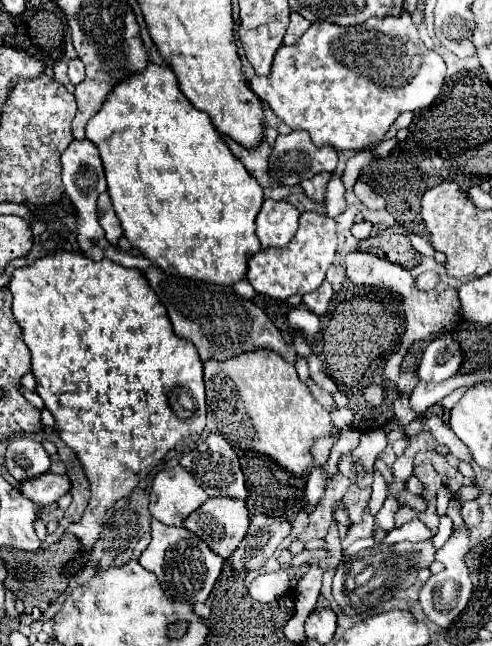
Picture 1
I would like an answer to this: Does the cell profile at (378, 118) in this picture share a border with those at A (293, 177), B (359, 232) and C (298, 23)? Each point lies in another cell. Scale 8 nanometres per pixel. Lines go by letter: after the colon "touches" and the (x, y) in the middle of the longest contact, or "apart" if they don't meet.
A: touches (314, 142)
B: apart
C: touches (298, 38)

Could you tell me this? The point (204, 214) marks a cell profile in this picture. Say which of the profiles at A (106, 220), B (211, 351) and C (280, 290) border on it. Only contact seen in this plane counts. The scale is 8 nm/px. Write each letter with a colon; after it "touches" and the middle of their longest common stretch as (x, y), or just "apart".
A: touches (115, 212)
B: touches (190, 277)
C: touches (247, 261)

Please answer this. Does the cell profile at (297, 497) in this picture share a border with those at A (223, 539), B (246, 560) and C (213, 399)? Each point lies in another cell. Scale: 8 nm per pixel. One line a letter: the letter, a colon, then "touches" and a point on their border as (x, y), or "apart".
A: touches (246, 508)
B: touches (272, 515)
C: touches (273, 460)

